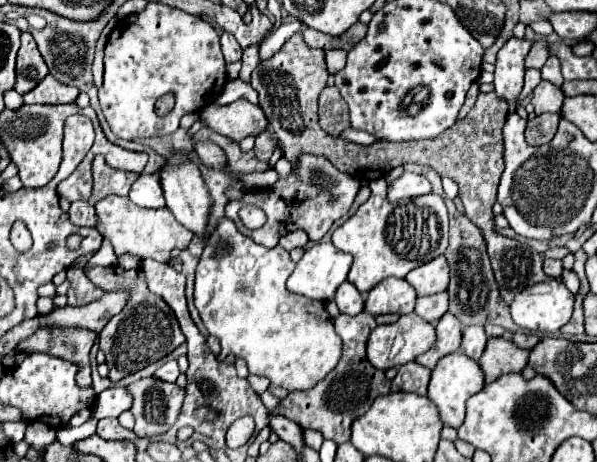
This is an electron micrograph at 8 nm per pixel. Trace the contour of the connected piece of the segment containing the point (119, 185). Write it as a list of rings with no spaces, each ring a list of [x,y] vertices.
[[[98,155],[94,159],[94,189],[90,195],[90,205],[98,203],[98,199],[108,197],[108,195],[120,195],[126,197],[132,183],[138,179],[138,173],[128,173],[128,171],[120,171],[120,169],[112,169],[106,165],[106,161],[102,159],[102,155]]]

